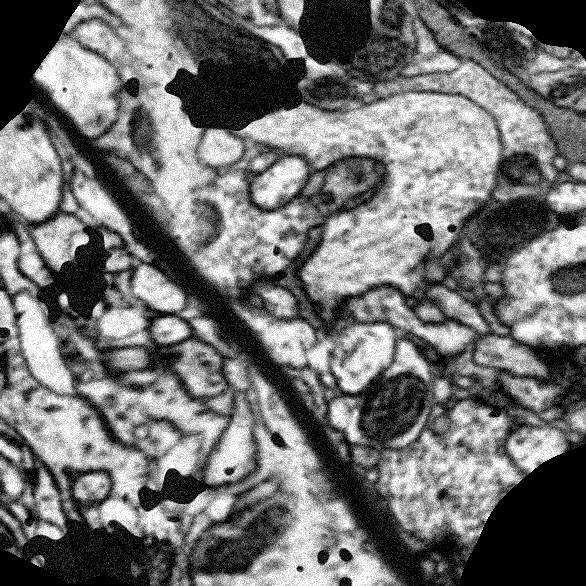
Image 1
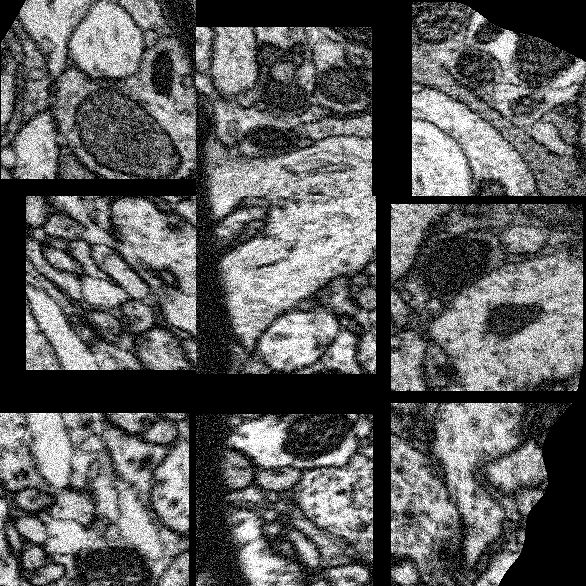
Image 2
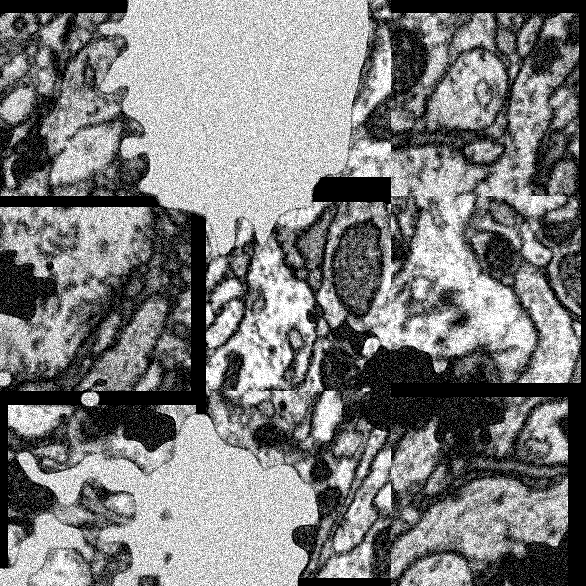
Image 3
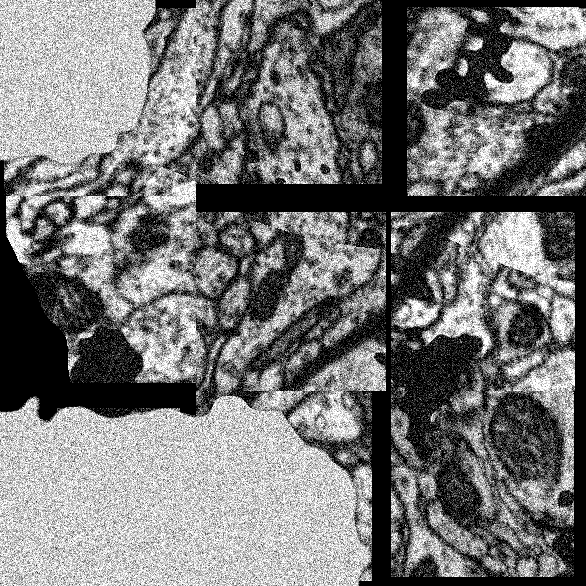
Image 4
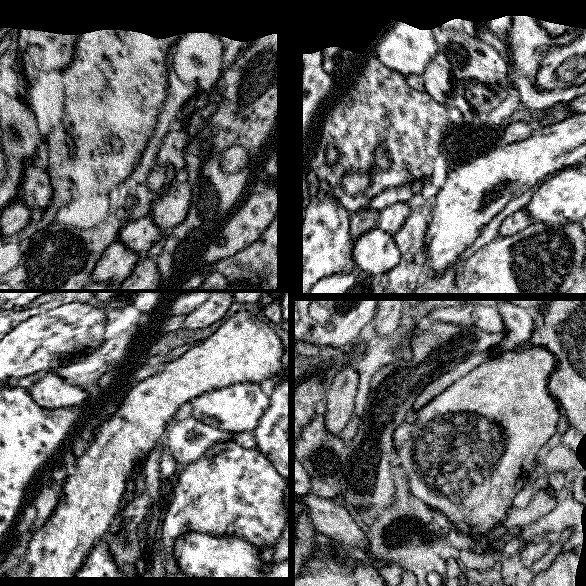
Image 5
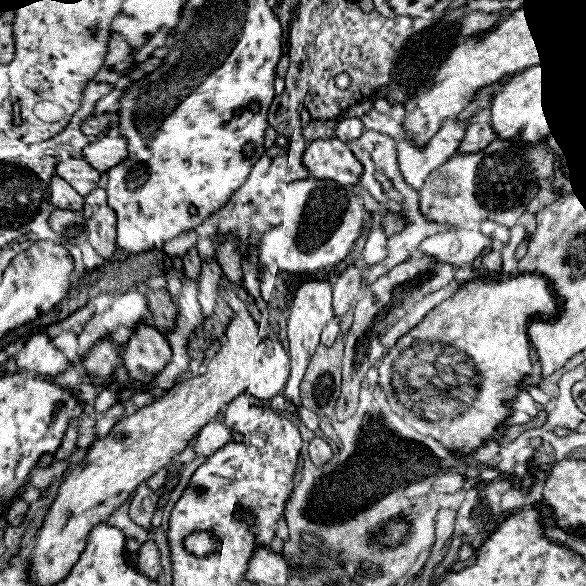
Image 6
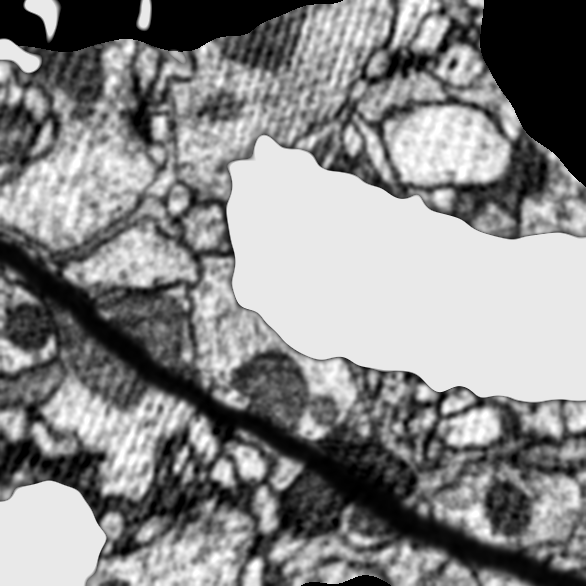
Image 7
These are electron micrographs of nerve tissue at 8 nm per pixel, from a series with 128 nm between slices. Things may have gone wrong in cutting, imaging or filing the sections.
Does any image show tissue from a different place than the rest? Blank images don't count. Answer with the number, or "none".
7

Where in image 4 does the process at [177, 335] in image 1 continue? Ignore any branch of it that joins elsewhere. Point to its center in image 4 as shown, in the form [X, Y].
[237, 240]

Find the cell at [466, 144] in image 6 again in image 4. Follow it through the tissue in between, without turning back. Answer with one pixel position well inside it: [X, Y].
[577, 158]

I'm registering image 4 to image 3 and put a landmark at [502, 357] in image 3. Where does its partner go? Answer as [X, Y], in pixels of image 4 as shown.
[538, 416]

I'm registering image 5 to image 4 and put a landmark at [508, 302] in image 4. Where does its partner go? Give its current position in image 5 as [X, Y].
[452, 312]

